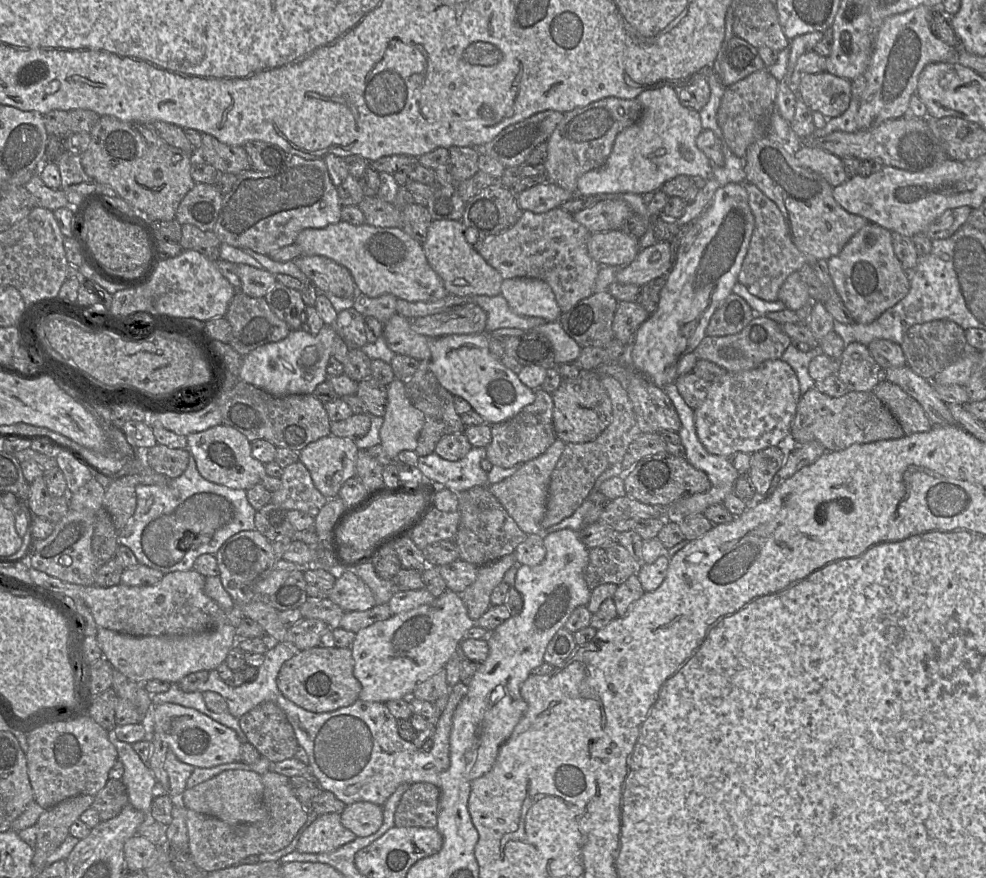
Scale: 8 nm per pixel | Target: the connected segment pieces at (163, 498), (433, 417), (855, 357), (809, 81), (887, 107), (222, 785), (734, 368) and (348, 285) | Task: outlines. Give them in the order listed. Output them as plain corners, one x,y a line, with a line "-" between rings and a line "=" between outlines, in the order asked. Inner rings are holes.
190,453
188,466
182,475
170,478
166,485
136,486
137,506
125,527
118,531
118,541
129,547
139,564
168,574
175,571
193,569
198,556
216,554
224,542
238,532
255,530
256,510
247,499
246,490
232,489
205,479
198,471
194,457
=
431,360
420,361
417,371
405,381
405,389
412,405
424,415
424,425
415,450
419,457
435,452
436,445
442,437
454,433
463,433
465,426
462,423
461,416
455,410
455,396
439,383
433,372
=
856,342
847,344
843,349
837,376
849,391
872,391
883,380
882,368
873,359
867,346
=
828,72
806,74
801,77
796,92
811,109
827,119
843,114
851,101
851,81
=
919,5
916,8
910,9
906,12
892,15
890,17
887,17
883,21
881,26
878,28
876,35
875,35
874,44
873,44
868,68
865,72
866,87
865,87
865,89
862,93
862,96
860,98
860,106
858,109
857,116
856,116
856,123
857,123
857,127
859,130
872,129
886,120
901,118
901,117
909,114
910,99
914,94
916,94
919,75
922,72
923,68
929,63
952,61
953,58
955,57
957,47
952,47
952,46
946,44
941,39
939,39
937,36
935,36
931,31
931,28
929,25
929,12
932,10
932,8
939,8
939,7
928,7
925,5
=
251,770
223,771
205,782
186,789
179,802
187,809
218,818
229,825
261,822
268,815
263,803
262,776
=
756,315
740,332
727,336
705,336
692,351
698,360
708,360
727,372
738,372
758,367
767,360
781,359
791,344
791,338
781,325
766,316
=
302,255
293,262
319,292
328,292
340,298
354,298
358,293
351,272
330,258

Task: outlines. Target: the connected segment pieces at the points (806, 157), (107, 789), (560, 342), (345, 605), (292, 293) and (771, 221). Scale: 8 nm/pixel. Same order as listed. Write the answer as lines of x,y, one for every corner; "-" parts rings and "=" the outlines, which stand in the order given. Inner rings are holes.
806,145
802,146
793,155
800,166
819,174
833,188
850,179
844,171
842,160
823,149
=
108,779
106,785
94,796
91,805
99,815
100,821
107,821
116,817
129,804
127,788
122,780
=
559,321
547,322
534,327
531,332
539,332
552,343
556,366
577,360
582,348
563,329
=
350,570
336,579
328,598
345,612
365,611
376,605
370,588
=
276,281
264,298
275,315
286,322
291,330
301,328
306,305
300,291
=
744,182
744,187
754,217
754,229
737,279
752,295
768,302
777,301
779,289
786,278
808,262
793,243
777,205
754,184

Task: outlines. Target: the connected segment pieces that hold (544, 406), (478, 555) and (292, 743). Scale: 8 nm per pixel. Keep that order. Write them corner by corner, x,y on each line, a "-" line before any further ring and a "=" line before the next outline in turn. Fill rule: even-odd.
542,388
535,390
532,404
524,407
514,417
491,425
492,440
485,448
485,458
493,466
507,469
542,455
557,439
553,426
553,408
552,394
=
468,491
456,494
460,523
454,542
459,549
461,560
483,566
514,553
517,546
526,539
527,534
519,528
503,507
480,508
472,503
=
262,702
239,718
239,724
261,757
276,763
293,758
298,747
294,729
275,703

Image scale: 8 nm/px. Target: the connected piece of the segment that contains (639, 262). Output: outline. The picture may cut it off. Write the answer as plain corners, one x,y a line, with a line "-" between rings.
656,242
648,248
641,249
630,264
618,269
616,281
642,287
656,278
666,277
673,264
672,243

